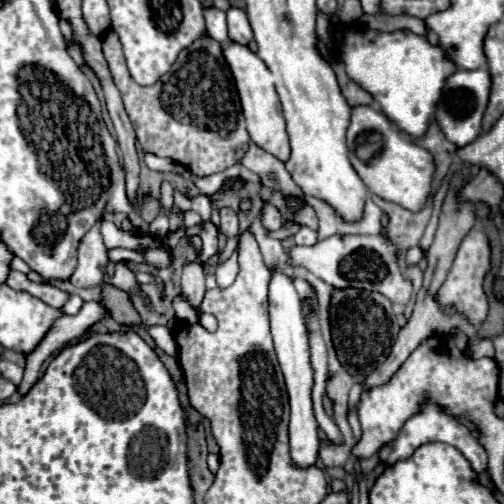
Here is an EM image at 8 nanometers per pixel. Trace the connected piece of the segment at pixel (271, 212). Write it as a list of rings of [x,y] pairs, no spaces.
[[[275,206],[263,208],[263,226],[267,230],[279,230],[283,224],[285,224],[285,220],[281,218],[281,212]]]

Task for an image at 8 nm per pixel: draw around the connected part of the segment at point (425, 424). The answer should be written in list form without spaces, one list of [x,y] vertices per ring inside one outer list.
[[[423,402],[419,414],[411,416],[411,418],[405,422],[405,428],[399,432],[399,436],[397,436],[391,444],[387,444],[387,446],[383,446],[383,448],[379,450],[381,462],[383,462],[383,464],[395,464],[397,460],[405,460],[405,458],[409,458],[421,444],[427,444],[427,442],[445,442],[445,444],[451,444],[451,446],[455,446],[457,450],[463,452],[463,456],[471,462],[473,470],[477,470],[477,472],[487,470],[487,454],[485,454],[483,446],[479,446],[477,440],[471,436],[471,432],[469,432],[463,424],[459,424],[457,418],[445,414],[443,410],[439,410],[437,406],[427,404],[427,402]]]

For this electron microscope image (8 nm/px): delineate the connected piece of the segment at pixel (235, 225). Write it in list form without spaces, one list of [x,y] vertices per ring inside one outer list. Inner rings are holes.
[[[221,208],[221,226],[219,226],[219,232],[225,234],[227,238],[237,236],[237,232],[239,232],[239,218],[237,218],[235,210]]]

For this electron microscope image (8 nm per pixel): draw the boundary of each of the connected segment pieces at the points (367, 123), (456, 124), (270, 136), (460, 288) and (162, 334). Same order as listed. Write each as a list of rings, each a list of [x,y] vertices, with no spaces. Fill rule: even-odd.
[[[355,106],[351,112],[351,126],[347,130],[347,146],[355,172],[373,194],[411,212],[425,208],[427,198],[431,196],[431,180],[435,174],[433,156],[425,148],[405,140],[383,112],[377,112],[371,106]]]
[[[487,68],[457,70],[447,80],[445,90],[443,90],[443,98],[437,106],[435,116],[437,116],[437,124],[445,132],[447,140],[451,140],[457,148],[471,144],[481,134],[481,118],[483,118],[483,112],[487,108],[489,92],[491,92],[491,74],[487,72]]]
[[[229,42],[229,46],[223,48],[225,60],[233,72],[235,84],[237,84],[237,92],[241,98],[241,106],[243,106],[243,114],[247,120],[247,132],[251,136],[251,142],[257,144],[259,148],[263,148],[265,152],[273,154],[275,158],[287,162],[289,158],[289,138],[287,138],[287,130],[285,130],[285,118],[281,112],[281,102],[279,96],[275,92],[273,86],[273,76],[269,72],[269,68],[263,64],[263,60],[251,52],[247,46]]]
[[[471,228],[471,232],[467,232],[465,240],[461,240],[461,244],[459,244],[457,256],[455,256],[453,266],[445,280],[445,288],[439,292],[439,302],[453,304],[457,308],[457,312],[465,314],[475,326],[481,326],[481,322],[485,320],[487,310],[489,310],[487,294],[483,290],[483,280],[485,280],[485,274],[489,272],[489,268],[491,268],[489,240],[481,228]]]
[[[147,326],[147,332],[163,352],[167,352],[169,356],[177,356],[175,340],[171,338],[171,332],[165,326]]]

